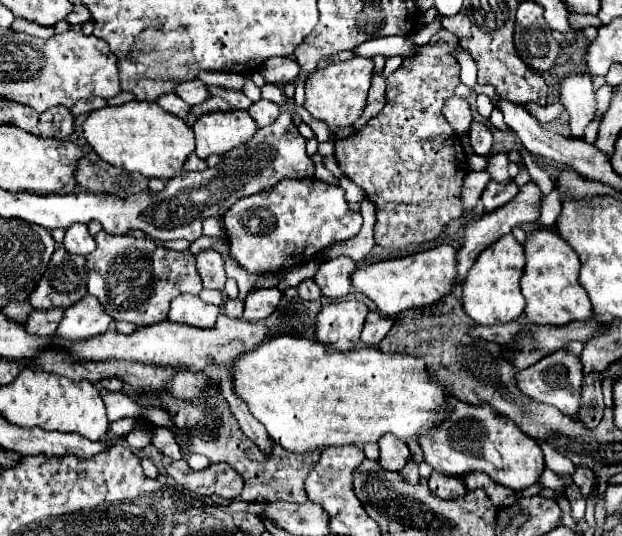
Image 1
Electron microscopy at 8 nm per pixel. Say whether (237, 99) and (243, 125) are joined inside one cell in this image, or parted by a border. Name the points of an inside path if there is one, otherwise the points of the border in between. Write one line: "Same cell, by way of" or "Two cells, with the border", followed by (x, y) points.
Two cells, with the border (192, 126), (192, 124), (195, 123), (195, 121), (202, 114), (206, 115), (217, 111), (225, 112), (236, 110), (248, 110)

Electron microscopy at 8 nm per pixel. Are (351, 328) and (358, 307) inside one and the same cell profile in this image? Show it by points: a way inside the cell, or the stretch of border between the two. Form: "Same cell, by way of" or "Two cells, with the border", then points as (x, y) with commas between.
Same cell, by way of (358, 318)

